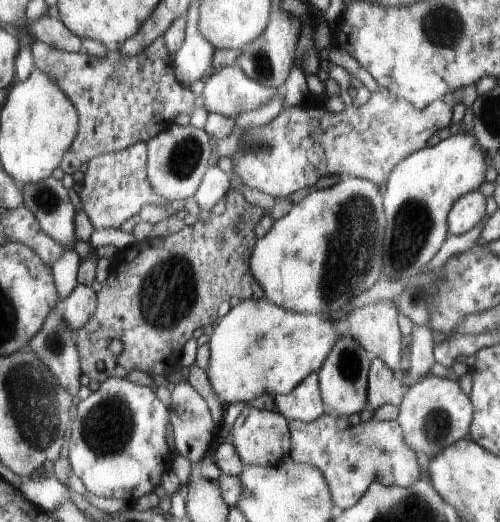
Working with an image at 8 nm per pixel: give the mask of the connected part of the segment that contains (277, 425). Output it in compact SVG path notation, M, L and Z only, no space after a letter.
M246 404L232 425L233 447L243 464L252 466L277 466L289 458L290 431L288 421L276 411L258 410Z

